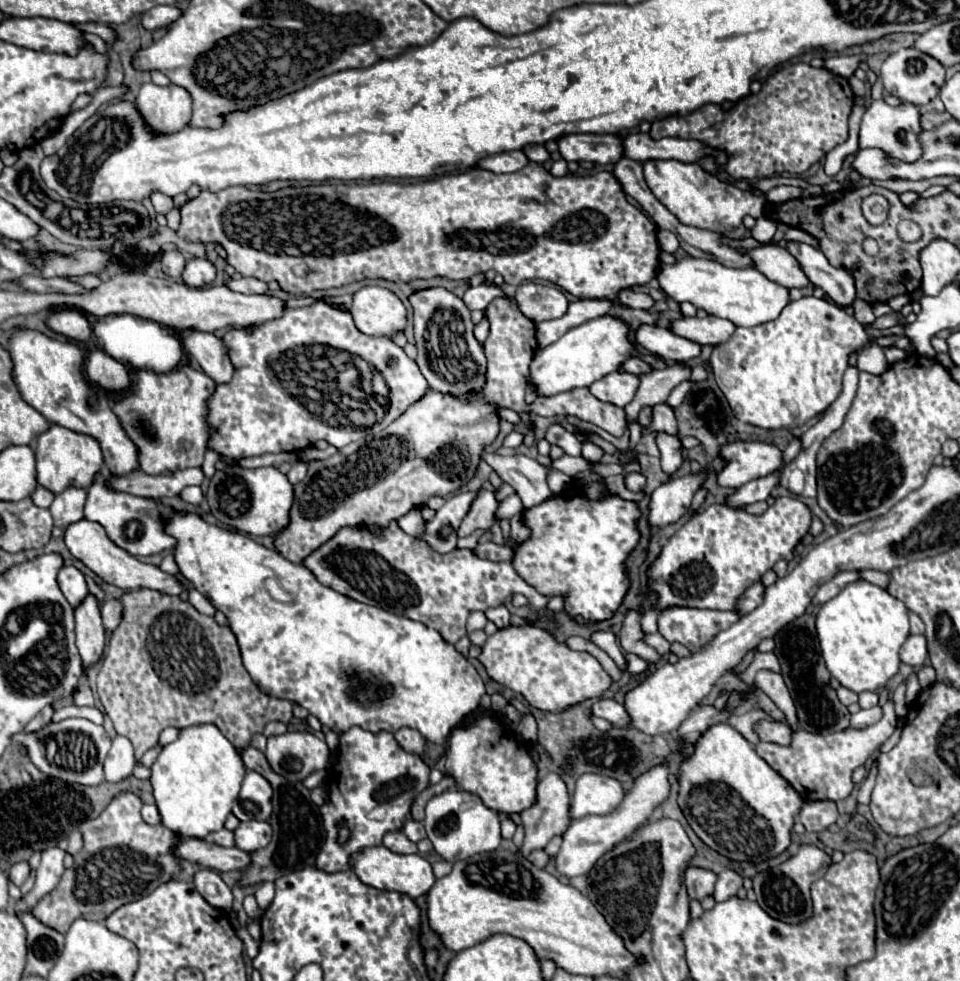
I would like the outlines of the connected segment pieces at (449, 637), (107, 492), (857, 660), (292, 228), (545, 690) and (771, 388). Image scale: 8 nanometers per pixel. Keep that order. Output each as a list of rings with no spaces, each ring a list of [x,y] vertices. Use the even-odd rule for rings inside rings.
[[[393,521],[383,533],[375,535],[371,529],[365,527],[345,527],[327,543],[323,543],[315,553],[303,559],[303,565],[327,587],[367,605],[381,607],[389,613],[403,615],[413,621],[421,621],[423,625],[441,633],[447,643],[457,643],[465,635],[465,621],[471,609],[487,609],[497,607],[513,593],[521,593],[531,601],[531,611],[539,613],[547,605],[547,597],[539,595],[531,585],[527,585],[507,561],[487,561],[477,557],[471,549],[455,549],[447,555],[431,551],[431,547],[407,533],[403,533],[397,523]]]
[[[103,467],[93,483],[87,489],[87,501],[85,501],[85,519],[89,521],[97,521],[105,527],[107,537],[121,549],[125,549],[129,555],[137,557],[149,557],[167,549],[173,549],[177,545],[175,537],[171,537],[165,531],[165,523],[167,519],[175,517],[175,515],[185,515],[185,511],[177,511],[161,501],[155,499],[147,499],[147,497],[135,497],[131,493],[123,493],[123,491],[113,491],[109,481],[113,479],[113,473],[105,473],[109,471],[107,467]]]
[[[865,579],[847,583],[815,615],[821,655],[829,673],[855,693],[877,691],[899,671],[899,649],[909,637],[907,607]]]
[[[529,161],[521,171],[515,173],[505,173],[505,175],[495,175],[491,171],[481,171],[481,169],[469,169],[463,173],[451,173],[451,175],[441,175],[435,179],[421,179],[421,181],[411,181],[411,183],[391,183],[391,181],[381,181],[381,183],[323,183],[323,185],[309,185],[309,187],[287,187],[277,193],[263,193],[263,191],[249,191],[247,187],[229,187],[219,193],[211,191],[201,191],[199,197],[189,201],[181,209],[181,227],[179,235],[185,237],[187,241],[201,241],[201,243],[219,243],[225,247],[227,257],[235,271],[243,277],[257,277],[265,283],[269,281],[279,281],[281,289],[287,293],[303,295],[303,293],[313,293],[317,289],[331,289],[331,287],[343,287],[355,281],[363,279],[387,279],[387,281],[415,281],[415,279],[431,279],[431,277],[447,277],[453,281],[459,279],[471,279],[475,273],[485,273],[487,269],[497,271],[503,275],[505,283],[509,285],[521,285],[523,281],[533,281],[533,279],[543,279],[559,285],[567,293],[579,297],[579,299],[609,299],[613,301],[615,293],[633,287],[633,285],[643,285],[655,279],[657,275],[657,265],[659,265],[659,243],[657,243],[657,225],[643,215],[635,205],[627,201],[627,195],[621,191],[619,181],[609,173],[601,171],[595,175],[587,177],[553,177],[543,165]],[[535,175],[541,175],[543,187],[539,189],[535,185]]]
[[[511,625],[489,635],[479,661],[485,665],[493,681],[521,693],[529,705],[553,713],[583,699],[601,697],[611,685],[611,677],[593,655],[585,651],[571,651],[565,643],[557,643],[545,629],[531,625]]]
[[[801,297],[789,301],[775,321],[767,321],[749,329],[737,327],[727,343],[713,347],[711,365],[715,381],[727,397],[737,419],[763,429],[791,429],[805,425],[811,417],[825,411],[837,399],[851,353],[857,353],[857,363],[861,363],[861,369],[869,369],[871,357],[877,357],[877,375],[883,375],[889,369],[883,347],[875,347],[871,337],[865,333],[865,327],[855,317],[847,315],[825,299]]]

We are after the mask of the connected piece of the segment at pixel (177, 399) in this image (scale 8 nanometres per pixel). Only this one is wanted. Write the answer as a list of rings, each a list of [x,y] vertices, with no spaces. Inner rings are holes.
[[[181,365],[171,373],[155,373],[155,371],[137,371],[137,381],[131,391],[113,405],[113,413],[117,415],[123,431],[137,447],[139,469],[147,475],[173,473],[187,467],[201,467],[203,455],[207,451],[207,399],[213,393],[215,383],[203,371],[193,369],[191,365]]]

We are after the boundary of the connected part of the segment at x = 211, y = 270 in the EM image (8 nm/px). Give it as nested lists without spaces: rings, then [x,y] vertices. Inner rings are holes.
[[[191,259],[187,261],[187,267],[183,271],[183,281],[189,287],[211,287],[211,283],[215,281],[215,265],[209,259]]]

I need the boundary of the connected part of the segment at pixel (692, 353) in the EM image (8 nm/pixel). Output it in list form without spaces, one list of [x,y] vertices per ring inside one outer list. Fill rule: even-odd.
[[[655,325],[637,327],[633,337],[639,347],[643,347],[645,351],[649,351],[661,359],[667,359],[667,361],[683,363],[683,361],[689,361],[689,359],[701,355],[701,345],[697,345],[689,339],[677,337],[669,329],[661,329]]]

